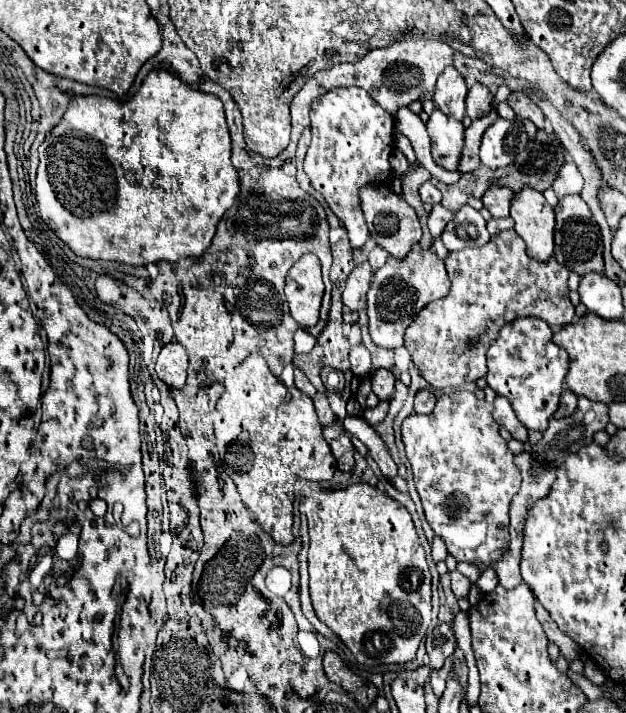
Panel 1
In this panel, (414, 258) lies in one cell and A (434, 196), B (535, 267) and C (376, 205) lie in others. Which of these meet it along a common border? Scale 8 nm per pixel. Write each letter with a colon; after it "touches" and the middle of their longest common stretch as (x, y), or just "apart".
A: apart
B: touches (430, 301)
C: touches (403, 256)

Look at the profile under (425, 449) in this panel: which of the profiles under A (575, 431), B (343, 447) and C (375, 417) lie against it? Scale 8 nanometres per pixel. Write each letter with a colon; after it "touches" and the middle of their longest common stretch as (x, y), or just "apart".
A: touches (509, 509)
B: apart
C: apart

